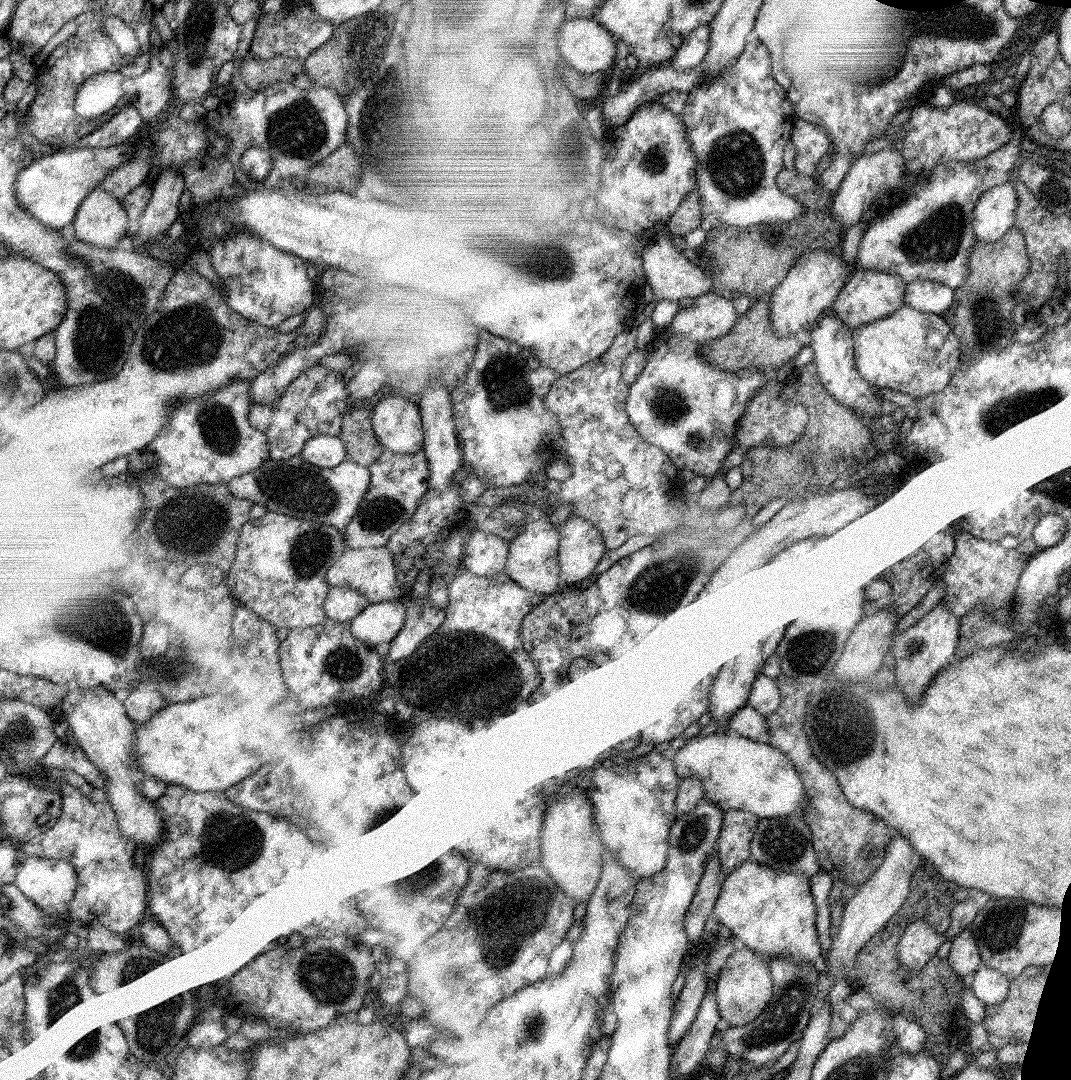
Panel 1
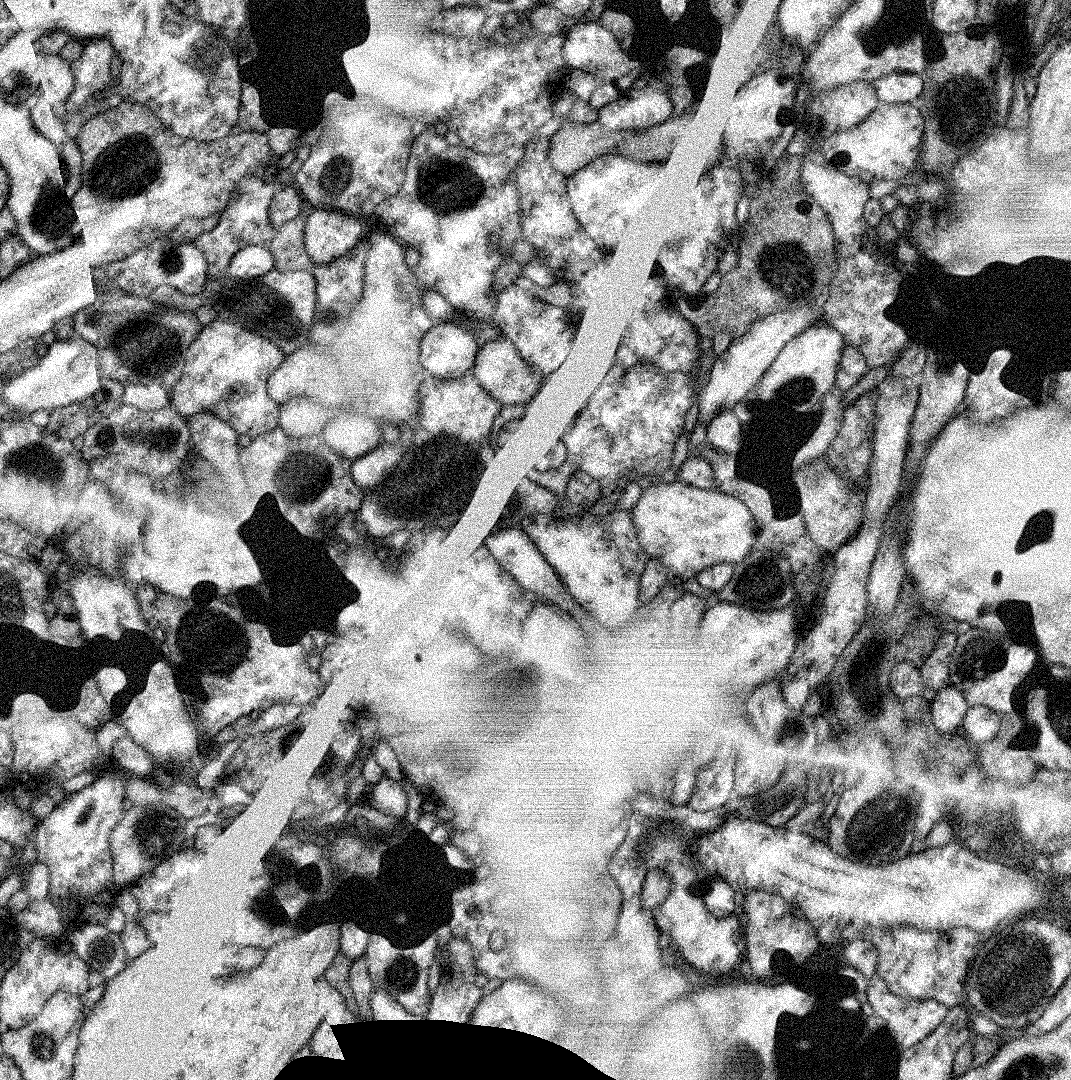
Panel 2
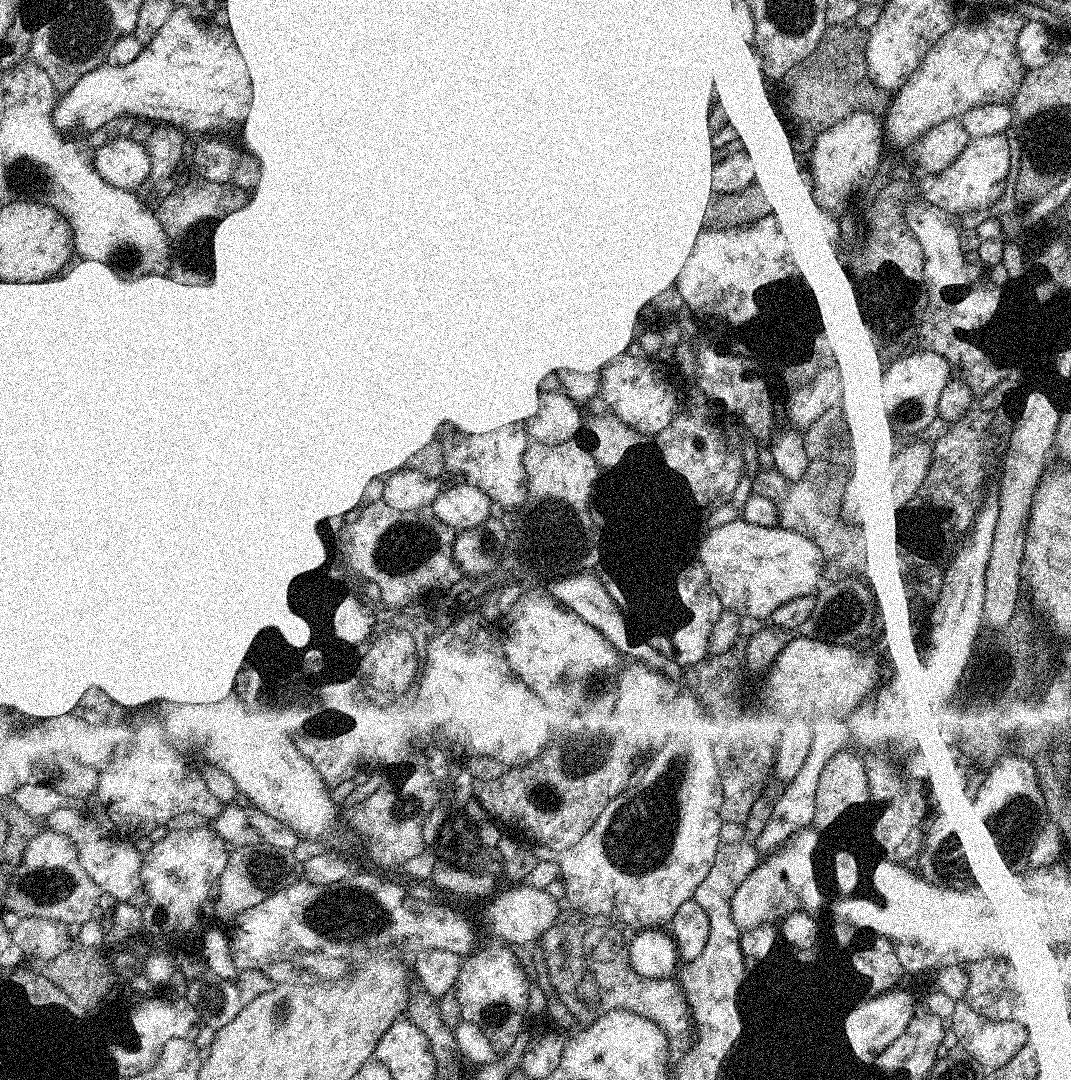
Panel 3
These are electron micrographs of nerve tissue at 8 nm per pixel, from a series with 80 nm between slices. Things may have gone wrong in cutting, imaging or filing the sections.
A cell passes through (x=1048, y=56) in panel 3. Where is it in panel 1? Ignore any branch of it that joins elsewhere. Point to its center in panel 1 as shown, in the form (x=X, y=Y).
(x=995, y=214)

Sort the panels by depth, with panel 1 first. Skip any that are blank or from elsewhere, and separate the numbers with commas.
1, 2, 3

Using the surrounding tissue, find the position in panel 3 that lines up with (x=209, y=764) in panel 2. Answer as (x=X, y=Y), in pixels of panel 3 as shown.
(x=319, y=832)

